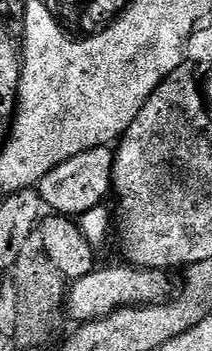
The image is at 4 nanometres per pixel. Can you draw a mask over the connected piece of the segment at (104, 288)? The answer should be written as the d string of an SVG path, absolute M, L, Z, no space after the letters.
M121 263L110 265L107 269L95 267L84 279L76 279L69 286L66 295L64 313L74 323L99 321L101 317L123 309L129 305L153 305L161 303L171 296L169 272L161 269L142 269L138 265Z

